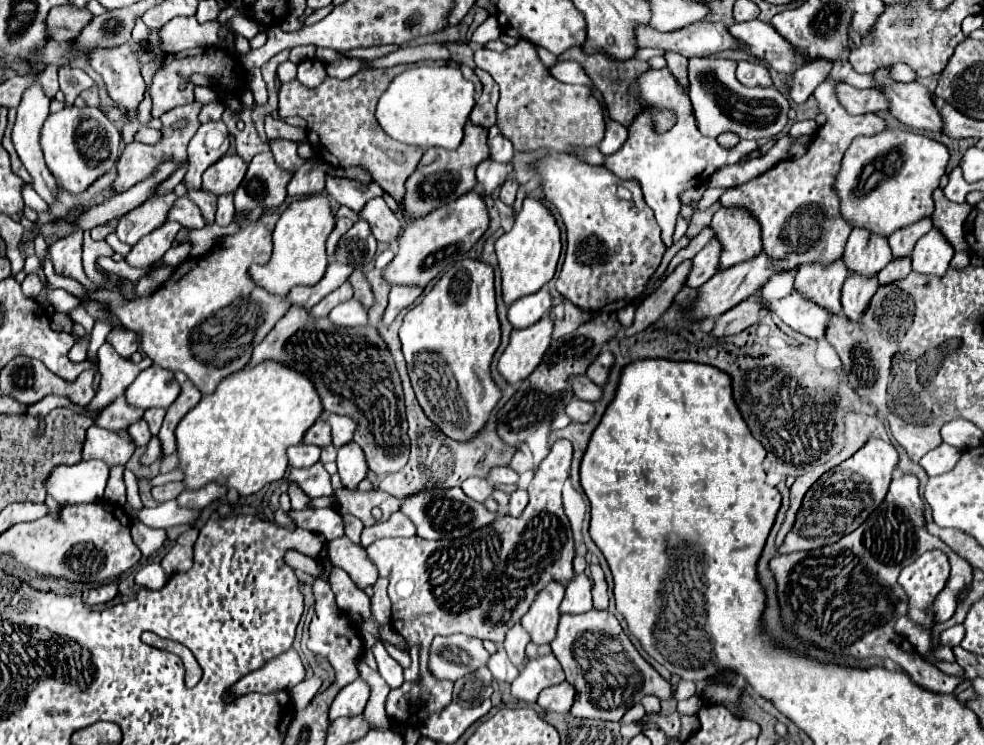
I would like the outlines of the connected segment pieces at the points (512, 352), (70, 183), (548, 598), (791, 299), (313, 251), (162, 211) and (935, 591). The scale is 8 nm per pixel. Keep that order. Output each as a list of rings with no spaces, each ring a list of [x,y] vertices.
[[[545,315],[531,327],[513,329],[509,347],[503,351],[497,363],[499,373],[509,383],[527,379],[543,361],[543,355],[551,345],[551,333],[553,333],[553,319],[549,315]]]
[[[63,107],[57,113],[49,113],[41,127],[39,143],[57,183],[69,193],[85,191],[97,177],[115,167],[119,159],[119,129],[97,107]]]
[[[549,583],[537,593],[529,611],[523,615],[521,625],[531,635],[533,643],[551,643],[555,639],[563,593],[565,593],[563,585]]]
[[[793,291],[783,301],[770,301],[765,304],[769,311],[777,313],[793,331],[815,341],[825,339],[829,313],[823,307],[803,299],[797,291]]]
[[[311,195],[307,199],[293,201],[279,217],[273,229],[273,255],[267,265],[251,267],[251,279],[275,295],[285,295],[297,285],[311,285],[321,281],[327,255],[325,255],[325,241],[335,227],[335,215],[325,195]]]
[[[173,191],[165,195],[157,195],[149,201],[145,201],[141,207],[129,211],[123,215],[117,223],[117,237],[123,243],[135,245],[145,233],[151,233],[159,225],[165,223],[169,209],[177,201],[177,195]]]
[[[937,549],[923,553],[915,563],[907,565],[901,571],[899,583],[909,595],[909,619],[933,627],[927,607],[945,587],[947,577],[949,577],[949,561],[945,553]]]

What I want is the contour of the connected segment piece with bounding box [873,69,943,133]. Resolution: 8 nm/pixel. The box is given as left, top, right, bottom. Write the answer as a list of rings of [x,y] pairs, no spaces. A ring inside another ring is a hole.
[[[879,69],[873,75],[879,83],[885,83],[883,95],[891,101],[891,115],[897,117],[903,125],[919,131],[943,133],[943,119],[933,103],[933,93],[913,83],[897,83],[889,79],[887,69]]]

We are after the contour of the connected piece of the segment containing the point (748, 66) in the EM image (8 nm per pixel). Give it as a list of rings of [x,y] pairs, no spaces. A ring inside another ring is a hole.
[[[739,61],[737,63],[737,79],[747,87],[771,87],[769,69],[753,63],[753,61]]]

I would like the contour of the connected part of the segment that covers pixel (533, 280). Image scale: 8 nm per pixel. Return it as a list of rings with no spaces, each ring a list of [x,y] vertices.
[[[535,197],[523,201],[523,209],[515,217],[515,225],[509,233],[503,233],[495,243],[495,253],[503,277],[503,299],[507,305],[539,291],[555,275],[561,255],[561,229],[551,211]]]

